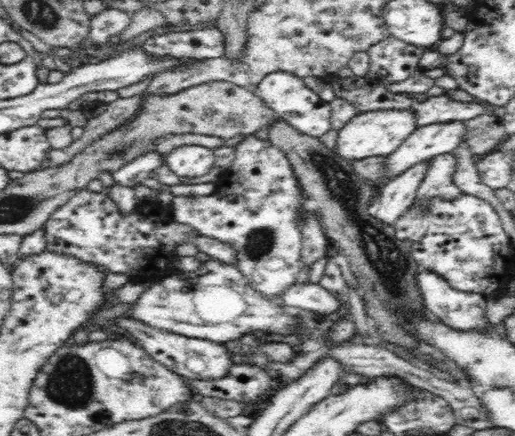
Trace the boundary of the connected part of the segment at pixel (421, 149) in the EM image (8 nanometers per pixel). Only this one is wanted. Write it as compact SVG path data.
M463 121L419 126L392 154L385 156L385 179L375 188L380 189L388 180L400 176L415 164L435 156L452 153L466 134Z

